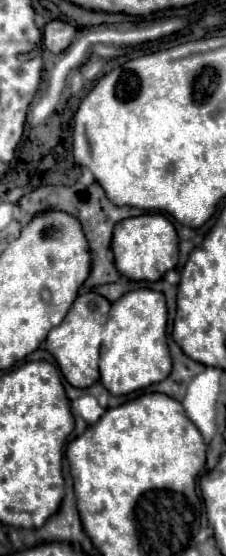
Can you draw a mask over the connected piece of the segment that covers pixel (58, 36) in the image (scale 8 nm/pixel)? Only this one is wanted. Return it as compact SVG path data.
M50 21L44 27L44 45L52 53L62 53L74 39L76 29L66 21Z

